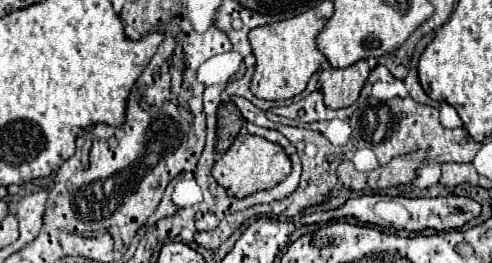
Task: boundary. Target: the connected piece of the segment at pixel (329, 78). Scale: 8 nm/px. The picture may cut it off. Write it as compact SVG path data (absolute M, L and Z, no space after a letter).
M357 61L347 69L325 69L319 77L323 103L329 109L343 109L359 99L369 75L367 61Z

